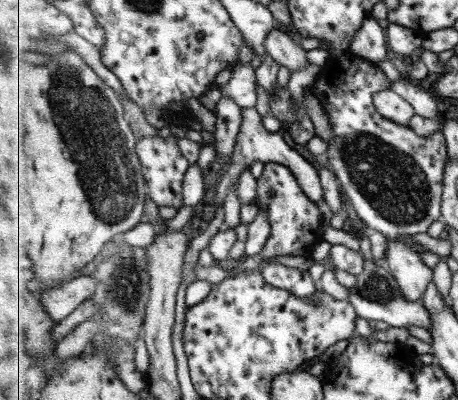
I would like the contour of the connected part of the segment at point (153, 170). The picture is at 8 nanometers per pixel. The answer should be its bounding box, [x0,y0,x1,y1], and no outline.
[137,135,190,209]

